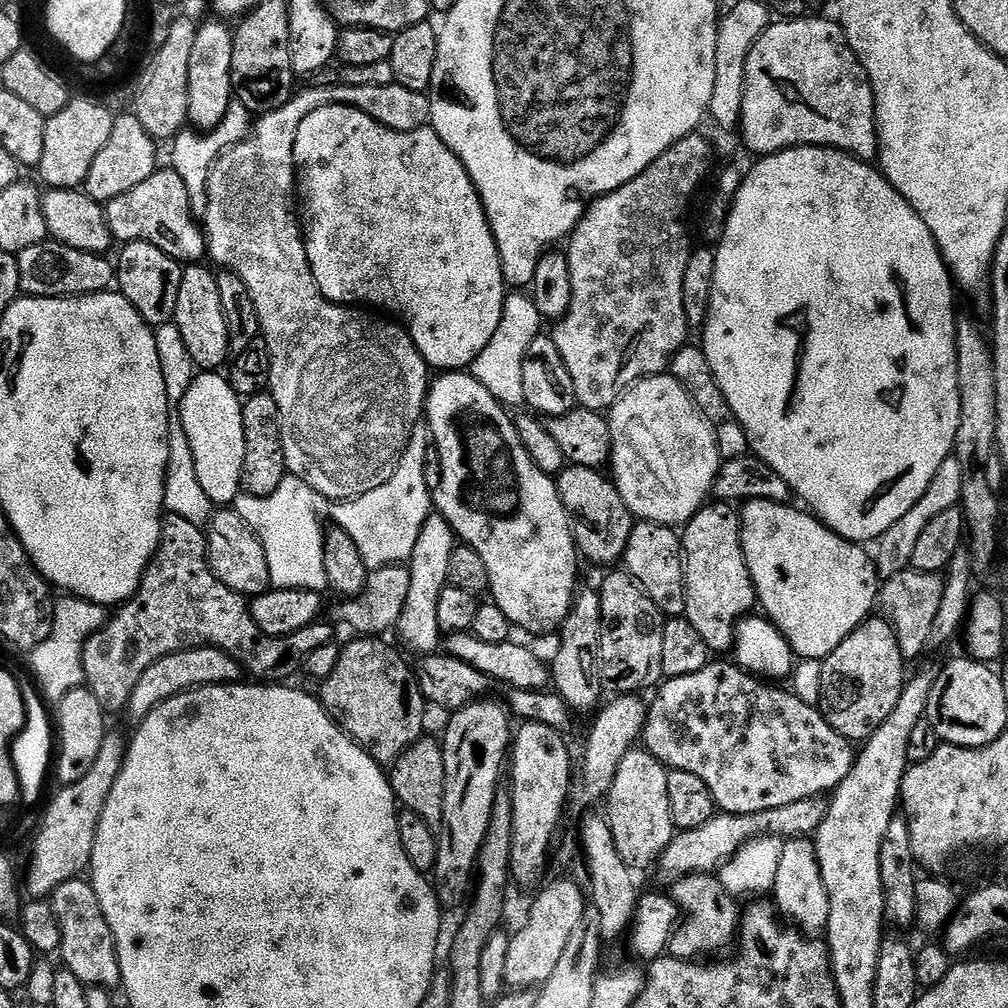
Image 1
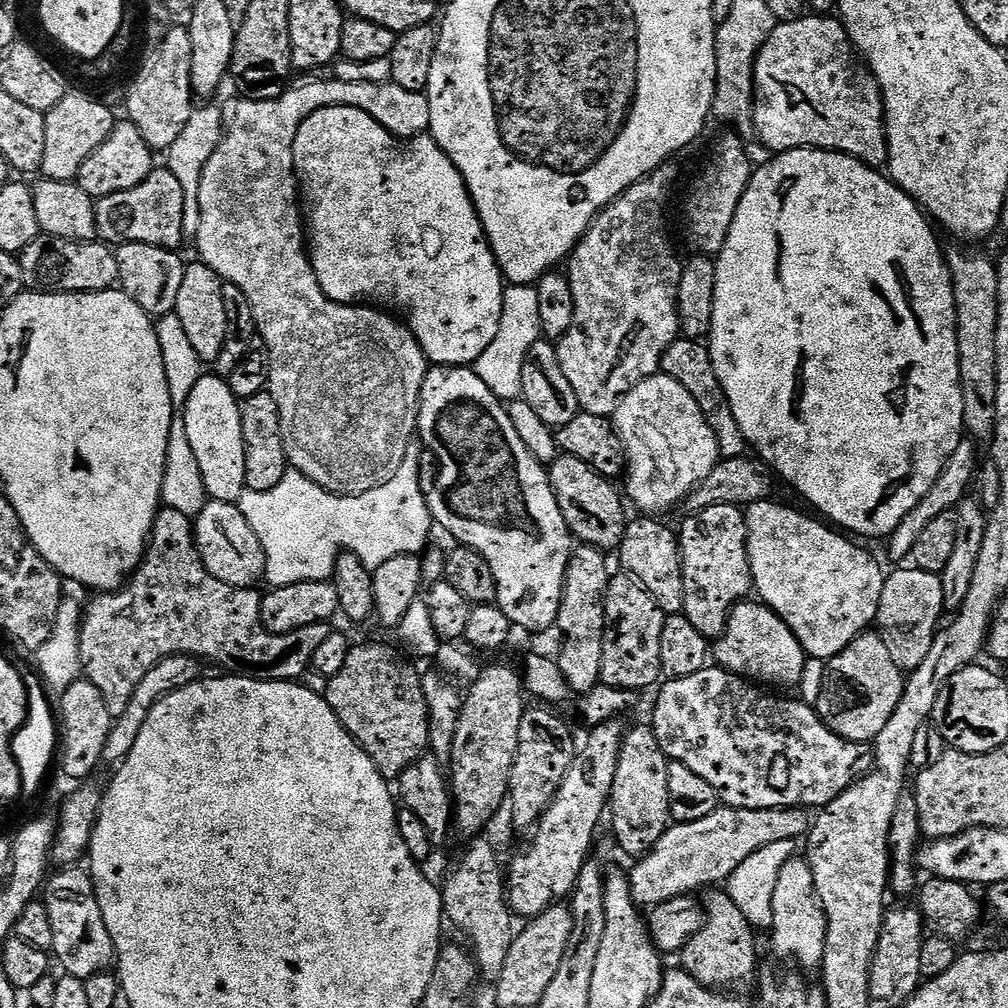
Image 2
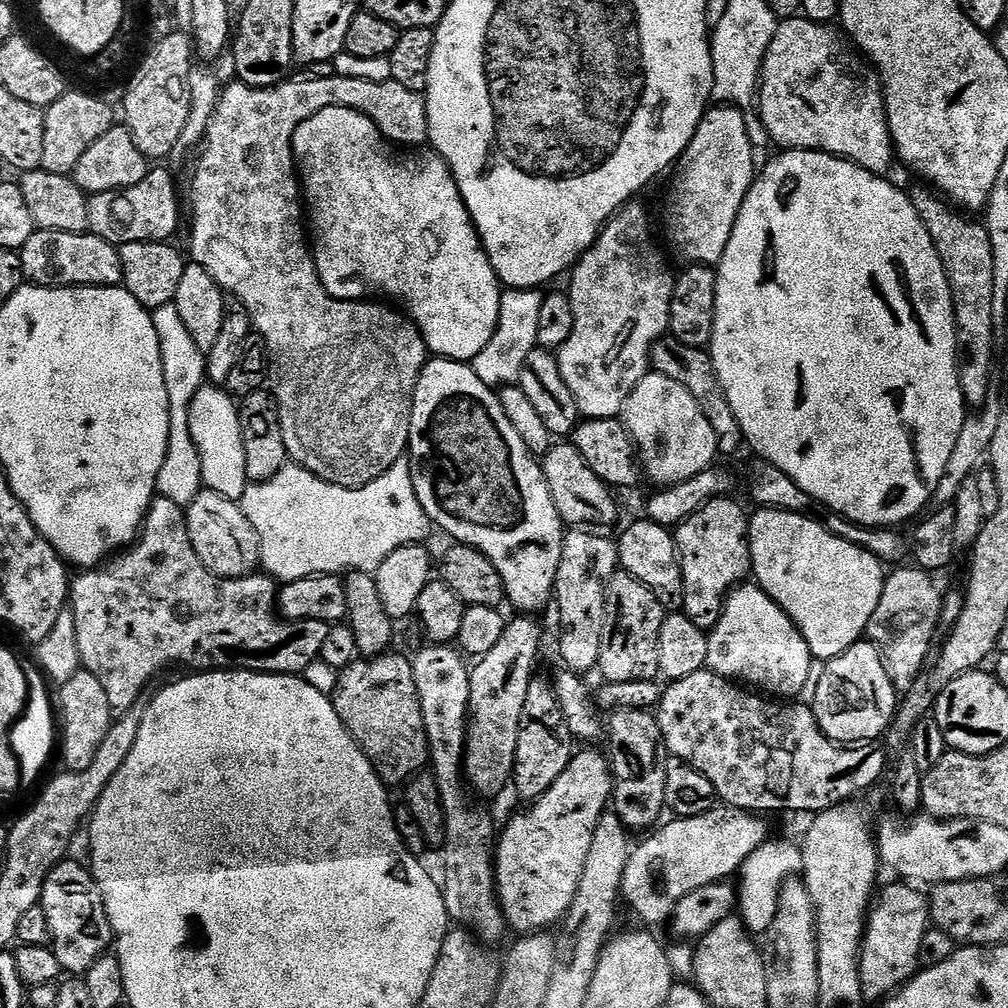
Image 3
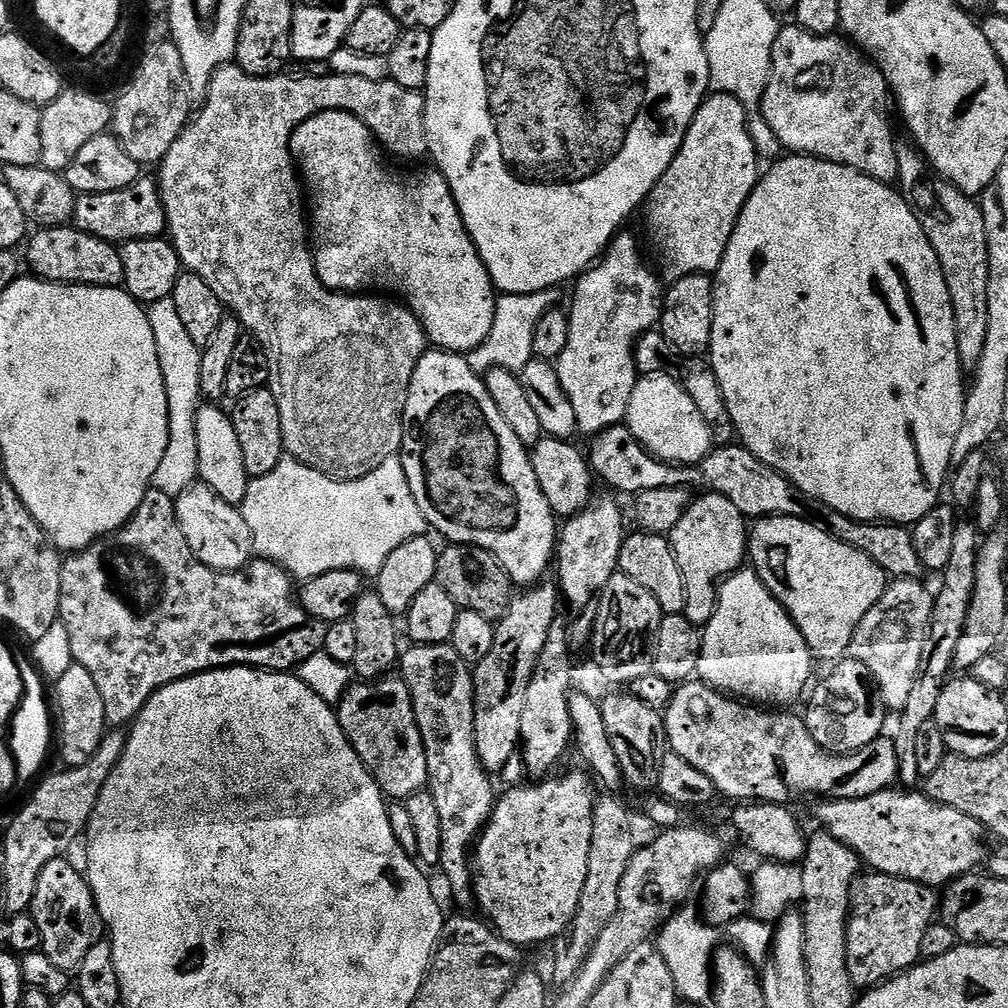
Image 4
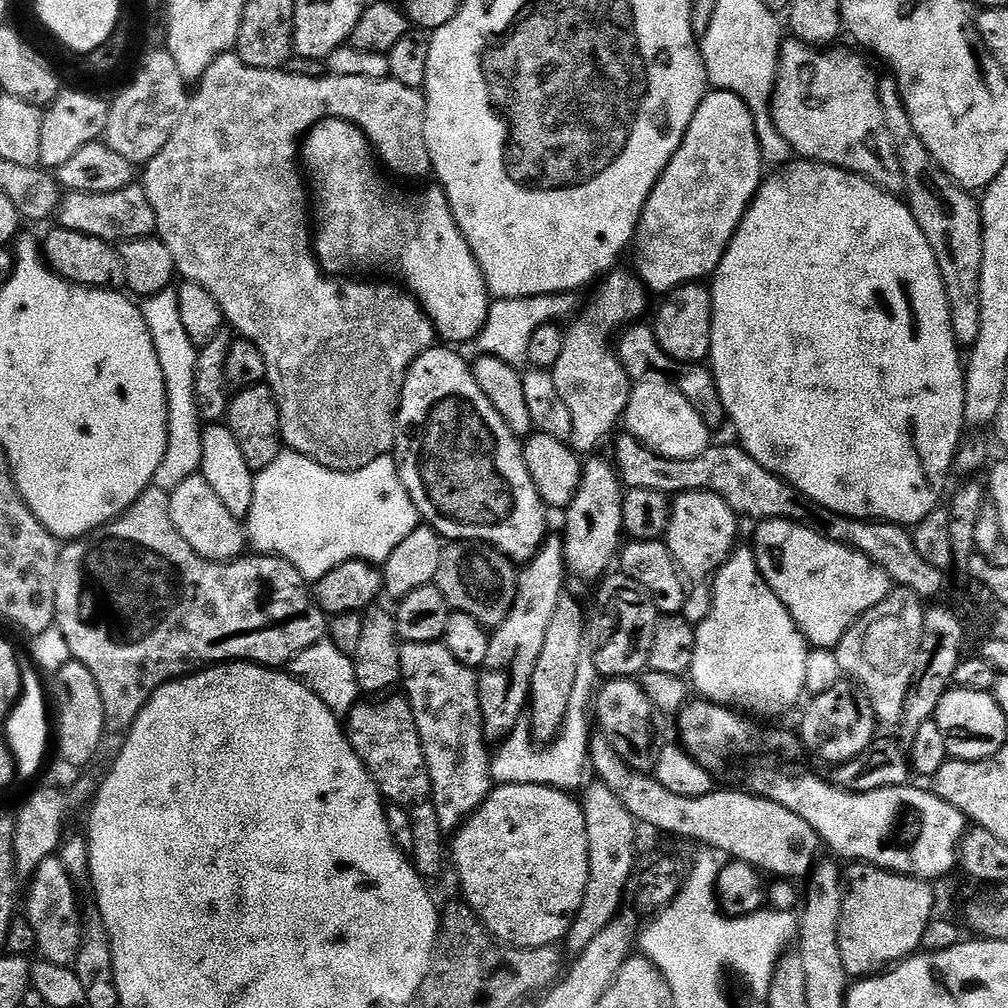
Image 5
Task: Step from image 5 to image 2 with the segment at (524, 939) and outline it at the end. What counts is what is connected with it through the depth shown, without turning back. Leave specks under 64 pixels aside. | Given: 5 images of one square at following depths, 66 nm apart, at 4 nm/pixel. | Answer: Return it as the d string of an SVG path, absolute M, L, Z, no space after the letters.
M617 718L602 722L587 733L552 805L535 825L532 841L513 858L512 865L507 865L506 899L517 917L540 916L575 888L582 866L590 859L588 851L592 848L596 827L603 816L605 819L612 798L614 770L618 770L618 754L626 731L622 721Z

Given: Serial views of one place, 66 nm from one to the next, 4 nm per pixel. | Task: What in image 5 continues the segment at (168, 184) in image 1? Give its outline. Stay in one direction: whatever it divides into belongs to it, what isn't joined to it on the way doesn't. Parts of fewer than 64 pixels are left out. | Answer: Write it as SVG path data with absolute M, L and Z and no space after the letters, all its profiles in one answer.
M133 182L128 188L106 194L93 192L70 192L61 199L58 211L59 227L90 234L109 242L142 240L156 232L156 215L150 198L139 183Z

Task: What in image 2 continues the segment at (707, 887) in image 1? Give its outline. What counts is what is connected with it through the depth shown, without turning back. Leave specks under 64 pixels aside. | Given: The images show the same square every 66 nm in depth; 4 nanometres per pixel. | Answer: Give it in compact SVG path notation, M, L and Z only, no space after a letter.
M708 890L703 893L702 907L704 910L704 925L686 942L684 949L678 953L679 967L689 972L693 978L713 990L727 989L727 984L740 984L748 980L756 972L756 936L753 926L746 922L746 914L734 906L734 898L728 896L724 890Z

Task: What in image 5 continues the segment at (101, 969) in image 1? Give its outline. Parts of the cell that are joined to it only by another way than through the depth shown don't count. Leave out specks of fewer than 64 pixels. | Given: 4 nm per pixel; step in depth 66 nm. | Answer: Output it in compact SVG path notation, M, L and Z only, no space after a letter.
M59 855L46 858L42 866L31 876L28 888L26 915L30 926L34 926L36 947L43 959L55 964L71 965L75 961L84 937L85 917L80 917L80 900L76 897L77 885L66 874Z

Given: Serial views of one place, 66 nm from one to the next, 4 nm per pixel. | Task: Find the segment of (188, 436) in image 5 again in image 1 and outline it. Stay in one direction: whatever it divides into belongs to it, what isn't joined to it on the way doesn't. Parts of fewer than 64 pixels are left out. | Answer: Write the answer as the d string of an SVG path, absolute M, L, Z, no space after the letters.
M176 323L162 324L155 329L158 346L158 362L162 366L162 382L166 382L166 398L168 399L168 445L170 458L164 483L164 507L171 515L186 518L186 522L194 522L201 526L211 520L214 505L206 498L206 490L202 490L202 482L198 482L198 470L194 470L194 450L190 450L190 442L186 438L186 430L182 428L179 406L182 398L186 398L186 390L190 390L190 382L194 375L194 365L190 358L190 350L186 350L186 342L182 342L182 334Z

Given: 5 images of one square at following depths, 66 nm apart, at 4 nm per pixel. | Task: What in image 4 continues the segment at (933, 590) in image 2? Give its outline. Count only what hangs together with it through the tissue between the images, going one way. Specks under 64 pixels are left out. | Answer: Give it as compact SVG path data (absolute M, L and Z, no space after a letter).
M893 579L888 588L878 598L878 602L862 618L858 630L848 647L848 656L862 662L870 670L872 679L884 700L885 709L898 714L906 706L918 666L922 659L922 650L926 650L928 631L932 621L933 593L920 580Z

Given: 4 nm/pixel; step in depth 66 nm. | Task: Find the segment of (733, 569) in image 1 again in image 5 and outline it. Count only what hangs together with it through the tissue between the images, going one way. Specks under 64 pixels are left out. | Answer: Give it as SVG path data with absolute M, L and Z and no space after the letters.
M682 492L671 503L666 543L685 581L690 585L688 601L682 614L691 624L700 625L710 614L714 577L738 547L736 520L738 513L713 492Z

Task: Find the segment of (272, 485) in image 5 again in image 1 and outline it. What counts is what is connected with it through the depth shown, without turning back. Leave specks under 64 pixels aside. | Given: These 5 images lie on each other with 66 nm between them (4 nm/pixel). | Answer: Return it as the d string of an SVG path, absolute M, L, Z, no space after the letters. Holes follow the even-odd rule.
M418 426L406 446L402 462L398 462L398 470L394 470L394 478L390 478L386 486L378 486L378 490L370 490L370 494L362 494L356 500L331 505L331 523L354 538L368 569L388 568L410 560L418 534L434 512L434 492L430 484L428 488L428 472L424 469L428 452L430 456L430 433L427 427ZM285 475L282 486L274 490L269 496L245 496L236 497L234 510L254 530L254 534L262 542L266 550L266 562L270 562L271 587L273 588L301 588L302 590L314 590L323 593L328 588L326 582L326 566L323 557L318 556L323 551L323 541L320 532L316 530L316 518L320 512L322 498L313 492L310 486L300 483L297 476Z

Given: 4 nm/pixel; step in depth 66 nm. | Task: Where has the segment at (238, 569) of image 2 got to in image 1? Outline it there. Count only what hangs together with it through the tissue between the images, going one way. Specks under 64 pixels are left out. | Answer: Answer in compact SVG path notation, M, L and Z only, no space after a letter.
M235 510L213 511L211 520L206 525L206 543L208 545L208 564L212 573L230 590L251 598L268 591L270 562L266 562L266 550L254 534L254 530Z

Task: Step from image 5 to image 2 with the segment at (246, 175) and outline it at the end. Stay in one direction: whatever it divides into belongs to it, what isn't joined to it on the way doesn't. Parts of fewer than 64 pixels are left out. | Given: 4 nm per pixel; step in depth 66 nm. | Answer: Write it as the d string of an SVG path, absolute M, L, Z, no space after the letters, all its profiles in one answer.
M336 79L330 82L308 80L303 83L297 88L289 87L281 96L273 100L241 99L239 101L241 104L233 112L230 112L226 120L224 137L202 170L202 182L198 186L198 206L202 212L202 222L198 222L198 234L194 241L194 247L200 251L199 259L202 263L218 273L225 284L233 284L238 290L242 290L242 294L246 294L246 302L250 302L250 310L254 314L259 339L261 341L264 339L263 351L268 353L266 391L272 395L274 402L278 402L278 414L282 418L282 442L289 465L306 478L310 478L310 482L322 486L334 496L357 496L366 494L378 486L386 486L386 482L390 482L390 478L394 478L394 474L398 474L398 466L402 466L402 458L406 458L406 450L413 447L414 437L417 435L416 419L420 409L422 382L428 373L430 361L424 357L422 346L408 329L407 323L401 322L395 315L378 308L334 302L324 293L322 286L318 286L318 278L312 269L310 252L306 247L306 224L302 219L302 201L298 195L292 147L302 122L306 122L306 118L310 118L310 114L334 106L357 108L370 114L370 118L374 118L374 122L382 125L392 136L401 138L423 136L430 129L430 102L425 93L402 90L402 86L391 82L375 84L374 82L342 82Z

